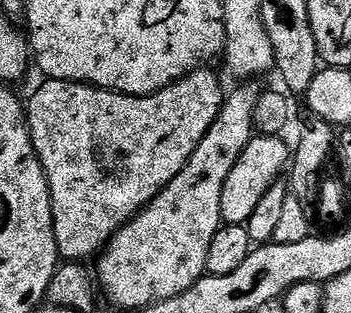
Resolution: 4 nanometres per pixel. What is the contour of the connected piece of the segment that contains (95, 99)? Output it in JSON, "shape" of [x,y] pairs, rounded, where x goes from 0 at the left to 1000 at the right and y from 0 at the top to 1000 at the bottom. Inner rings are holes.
{"shape":[[[593,211],[556,217],[553,227],[533,230],[516,256],[499,256],[484,275],[473,275],[425,307],[373,307],[345,294],[319,294],[311,281],[274,281],[265,268],[128,252],[125,272],[91,310],[77,310],[80,412],[85,415],[91,463],[120,518],[120,543],[131,556],[131,581],[142,607],[142,645],[148,649],[148,693],[154,696],[154,760],[171,802],[174,834],[239,837],[248,834],[248,818],[265,815],[262,821],[271,821],[350,716],[365,716],[379,703],[407,665],[422,661],[422,649],[473,591],[496,581],[496,569],[507,569],[507,556],[519,556],[519,530],[530,530],[541,518],[541,492],[553,492],[553,479],[564,479],[564,454],[575,454],[575,441],[587,441],[598,403],[610,403],[610,390],[638,335],[644,281],[627,272],[624,249],[598,220],[601,214]]]}

